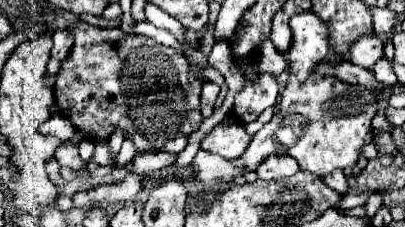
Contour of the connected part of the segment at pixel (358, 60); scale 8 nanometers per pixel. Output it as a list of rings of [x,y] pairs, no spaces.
[[[367,36],[351,46],[351,62],[361,68],[371,68],[383,56],[383,40]]]

